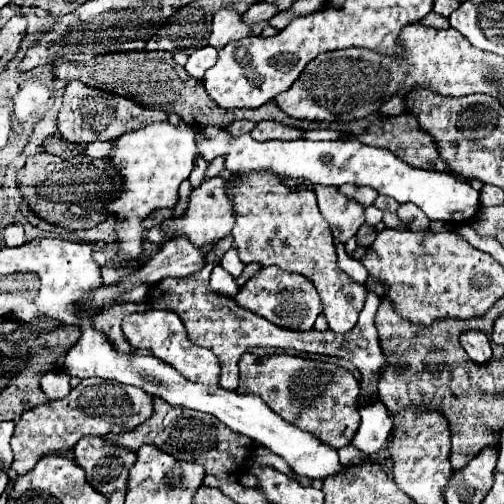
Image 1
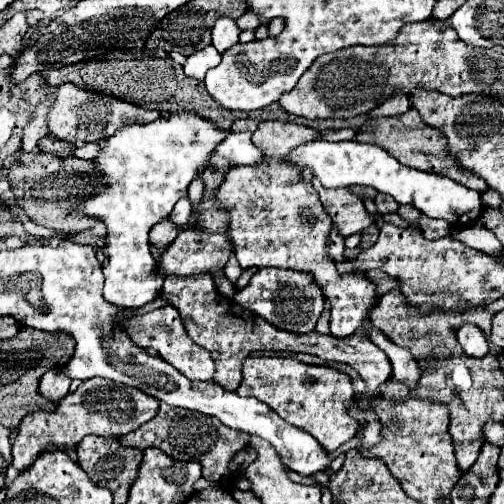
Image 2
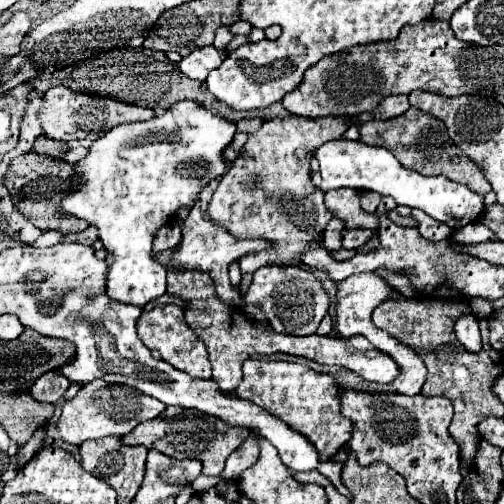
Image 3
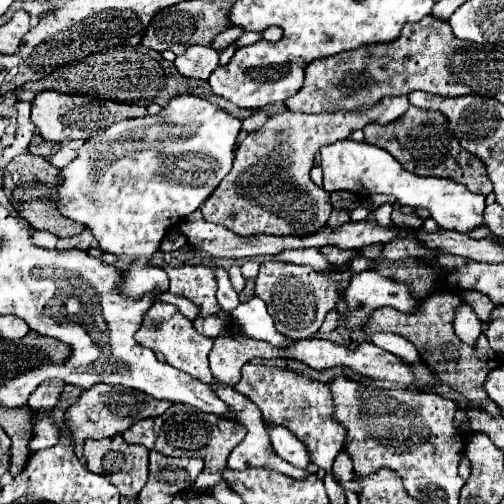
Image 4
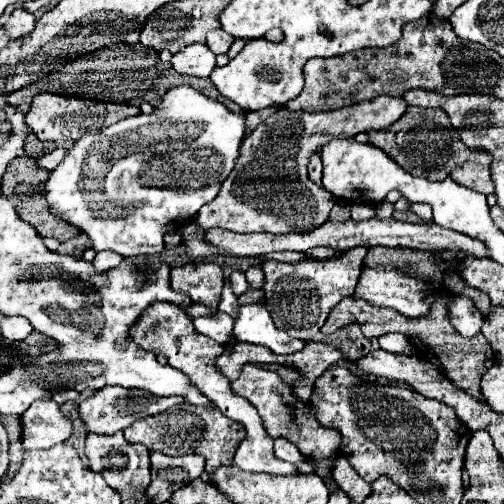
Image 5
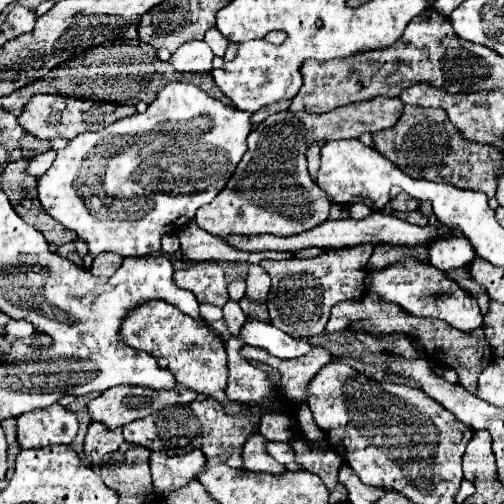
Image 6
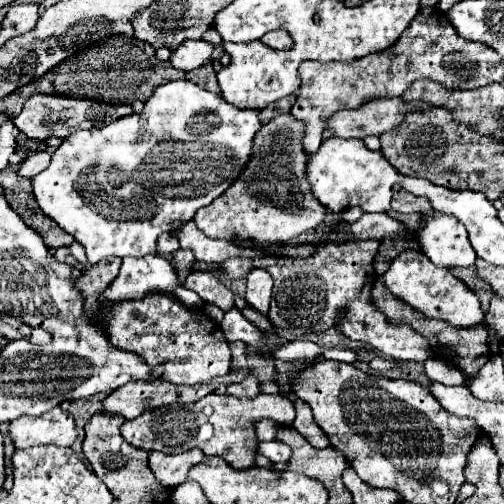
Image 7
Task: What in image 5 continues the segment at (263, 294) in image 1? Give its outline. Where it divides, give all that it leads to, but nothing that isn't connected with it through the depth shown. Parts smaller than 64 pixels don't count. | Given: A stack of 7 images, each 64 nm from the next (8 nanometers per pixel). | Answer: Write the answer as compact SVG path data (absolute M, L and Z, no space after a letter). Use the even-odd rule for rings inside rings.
M358 246L330 260L302 260L294 264L264 260L260 266L266 274L264 282L266 308L276 328L288 332L292 338L312 340L324 326L332 306L338 304L342 298L354 294L354 288L364 268L366 252L368 248Z

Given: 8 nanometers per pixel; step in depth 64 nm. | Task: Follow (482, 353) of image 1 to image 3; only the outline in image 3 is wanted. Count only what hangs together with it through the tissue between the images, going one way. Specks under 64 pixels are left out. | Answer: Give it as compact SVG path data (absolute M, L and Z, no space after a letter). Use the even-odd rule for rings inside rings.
M462 314L454 324L454 332L468 352L480 352L482 342L480 342L480 326L478 326L476 316Z

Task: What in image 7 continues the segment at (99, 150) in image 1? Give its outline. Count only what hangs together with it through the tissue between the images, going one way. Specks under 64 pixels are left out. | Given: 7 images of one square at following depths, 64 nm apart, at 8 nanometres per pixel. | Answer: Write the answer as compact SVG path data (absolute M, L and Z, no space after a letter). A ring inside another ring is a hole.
M34 152L28 154L22 164L18 166L18 174L24 178L34 178L36 174L40 174L46 166L50 164L50 154L48 152Z

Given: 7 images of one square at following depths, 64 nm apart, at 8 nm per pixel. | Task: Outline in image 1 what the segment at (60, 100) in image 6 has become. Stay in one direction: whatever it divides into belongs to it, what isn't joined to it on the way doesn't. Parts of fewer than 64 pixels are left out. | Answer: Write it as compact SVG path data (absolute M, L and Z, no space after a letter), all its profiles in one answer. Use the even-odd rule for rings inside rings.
M68 82L64 86L64 100L60 106L60 112L56 116L58 132L64 140L74 144L88 144L88 142L110 142L116 136L130 132L132 128L144 128L148 124L166 120L168 116L162 110L148 110L128 98L112 96L104 90L88 88L80 82Z

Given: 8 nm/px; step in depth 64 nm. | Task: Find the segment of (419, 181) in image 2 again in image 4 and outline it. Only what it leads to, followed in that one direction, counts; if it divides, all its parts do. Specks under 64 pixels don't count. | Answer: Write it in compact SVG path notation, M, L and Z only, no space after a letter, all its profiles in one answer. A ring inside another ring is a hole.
M338 140L324 146L322 150L322 170L324 170L324 190L326 192L352 192L360 198L370 194L394 194L400 204L412 208L428 208L438 228L472 232L484 226L484 196L470 192L464 184L448 178L422 178L400 166L400 162L378 146L354 140Z

